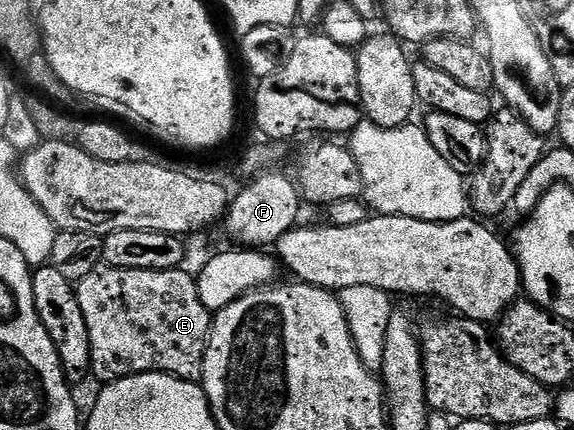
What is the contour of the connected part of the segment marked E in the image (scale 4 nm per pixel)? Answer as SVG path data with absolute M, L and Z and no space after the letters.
M99 265L88 273L76 284L80 309L84 312L84 322L88 325L88 341L90 342L90 370L93 378L99 379L99 384L115 383L121 379L127 379L133 375L147 375L149 371L161 371L163 375L171 375L177 379L183 379L189 383L201 380L202 378L202 358L210 341L210 325L212 313L200 301L198 292L198 281L193 274L189 275L186 269L176 271L153 271L152 269L120 269L119 267L108 267Z

